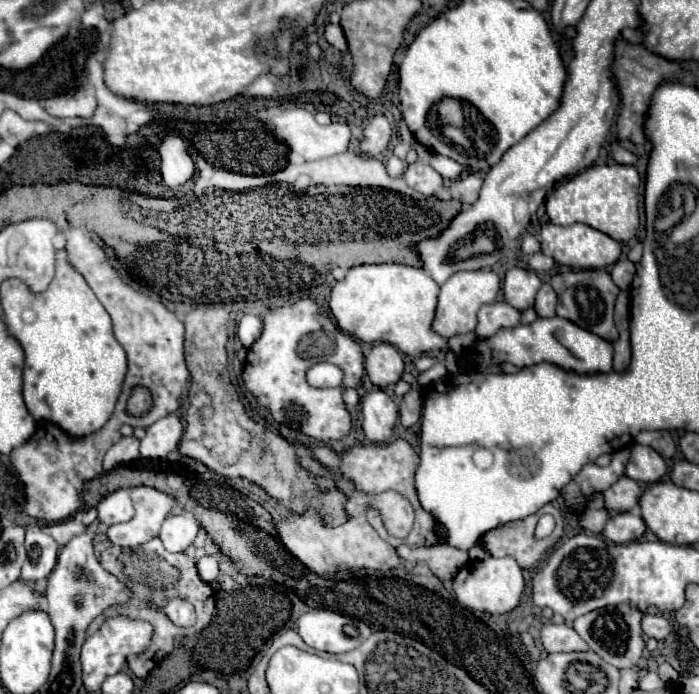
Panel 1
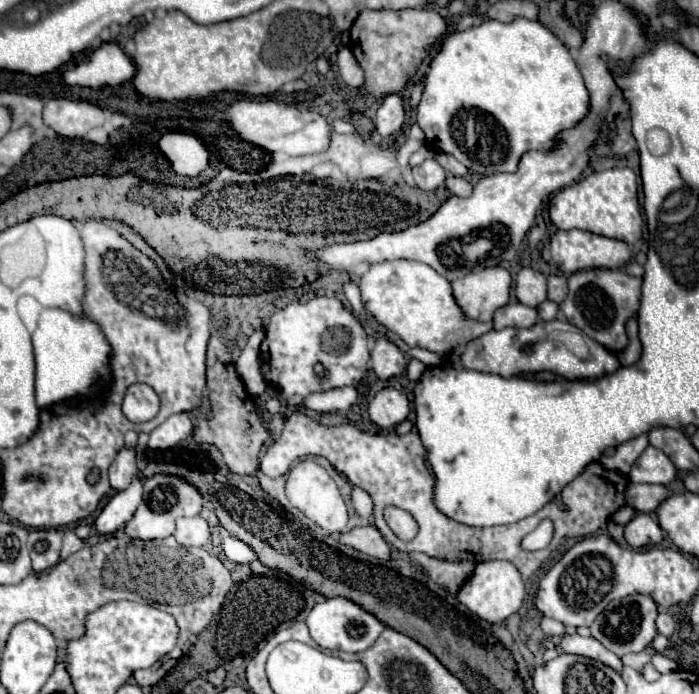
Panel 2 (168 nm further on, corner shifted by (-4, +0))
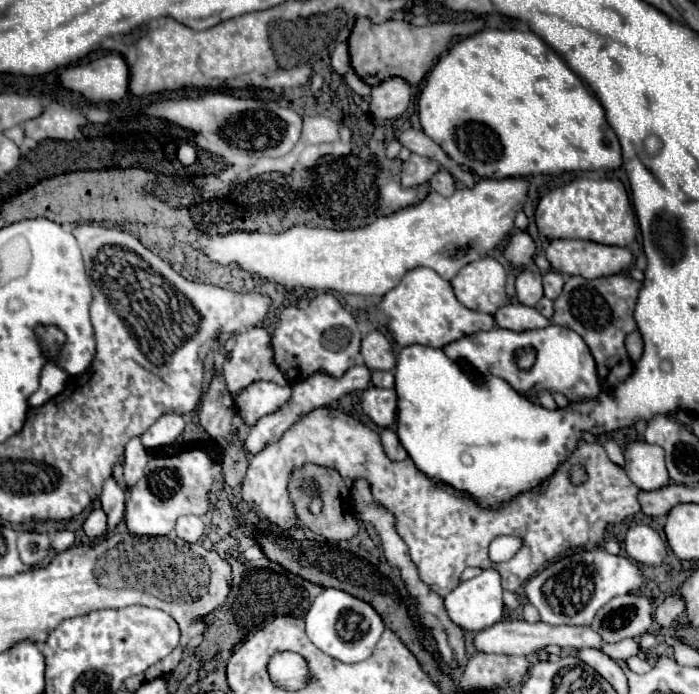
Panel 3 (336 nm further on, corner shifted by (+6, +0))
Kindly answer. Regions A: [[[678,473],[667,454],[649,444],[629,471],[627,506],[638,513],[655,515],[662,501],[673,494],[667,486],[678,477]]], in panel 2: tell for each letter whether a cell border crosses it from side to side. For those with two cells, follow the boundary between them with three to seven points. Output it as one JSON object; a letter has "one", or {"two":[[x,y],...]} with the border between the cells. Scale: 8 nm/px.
{"A":{"two":[[630,482],[657,483],[666,486]]}}

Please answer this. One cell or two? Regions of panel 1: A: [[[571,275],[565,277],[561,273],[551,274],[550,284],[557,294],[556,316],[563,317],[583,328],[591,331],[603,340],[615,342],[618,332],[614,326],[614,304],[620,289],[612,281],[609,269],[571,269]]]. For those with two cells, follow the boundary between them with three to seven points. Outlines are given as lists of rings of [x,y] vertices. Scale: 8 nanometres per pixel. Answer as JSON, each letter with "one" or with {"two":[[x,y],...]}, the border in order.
{"A":"one"}

